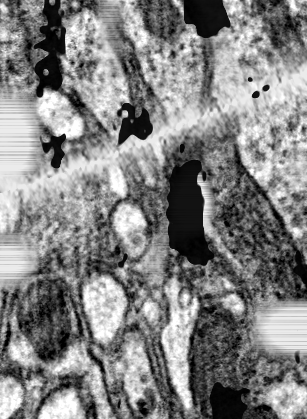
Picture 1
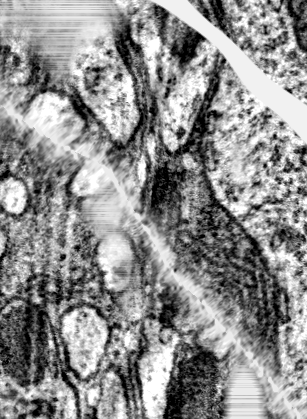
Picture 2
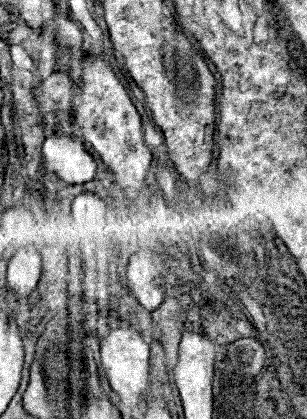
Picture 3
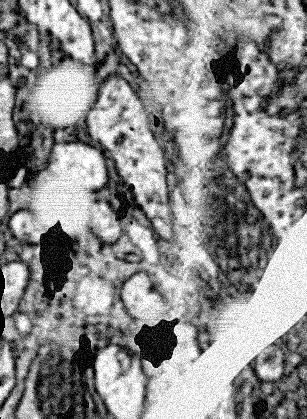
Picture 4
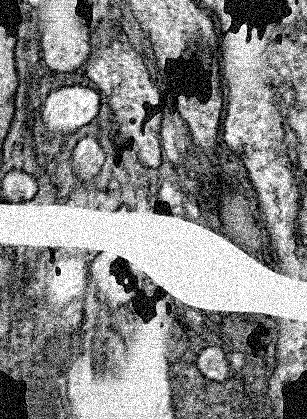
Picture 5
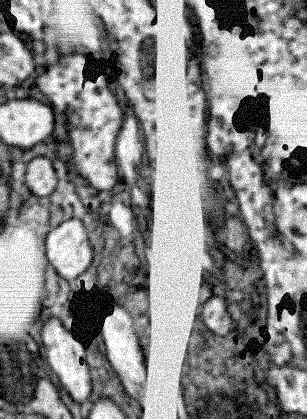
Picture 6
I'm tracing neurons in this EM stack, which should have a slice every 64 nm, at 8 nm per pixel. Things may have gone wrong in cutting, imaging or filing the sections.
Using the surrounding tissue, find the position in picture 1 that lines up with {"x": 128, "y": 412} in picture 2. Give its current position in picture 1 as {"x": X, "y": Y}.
{"x": 154, "y": 382}

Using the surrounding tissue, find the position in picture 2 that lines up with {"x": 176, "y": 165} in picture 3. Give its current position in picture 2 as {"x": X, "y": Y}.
{"x": 161, "y": 136}

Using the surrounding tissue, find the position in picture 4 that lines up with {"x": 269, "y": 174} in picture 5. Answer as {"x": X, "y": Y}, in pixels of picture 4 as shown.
{"x": 274, "y": 199}

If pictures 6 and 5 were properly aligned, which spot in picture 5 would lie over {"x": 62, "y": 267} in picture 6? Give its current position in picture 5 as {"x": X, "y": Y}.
{"x": 104, "y": 296}

